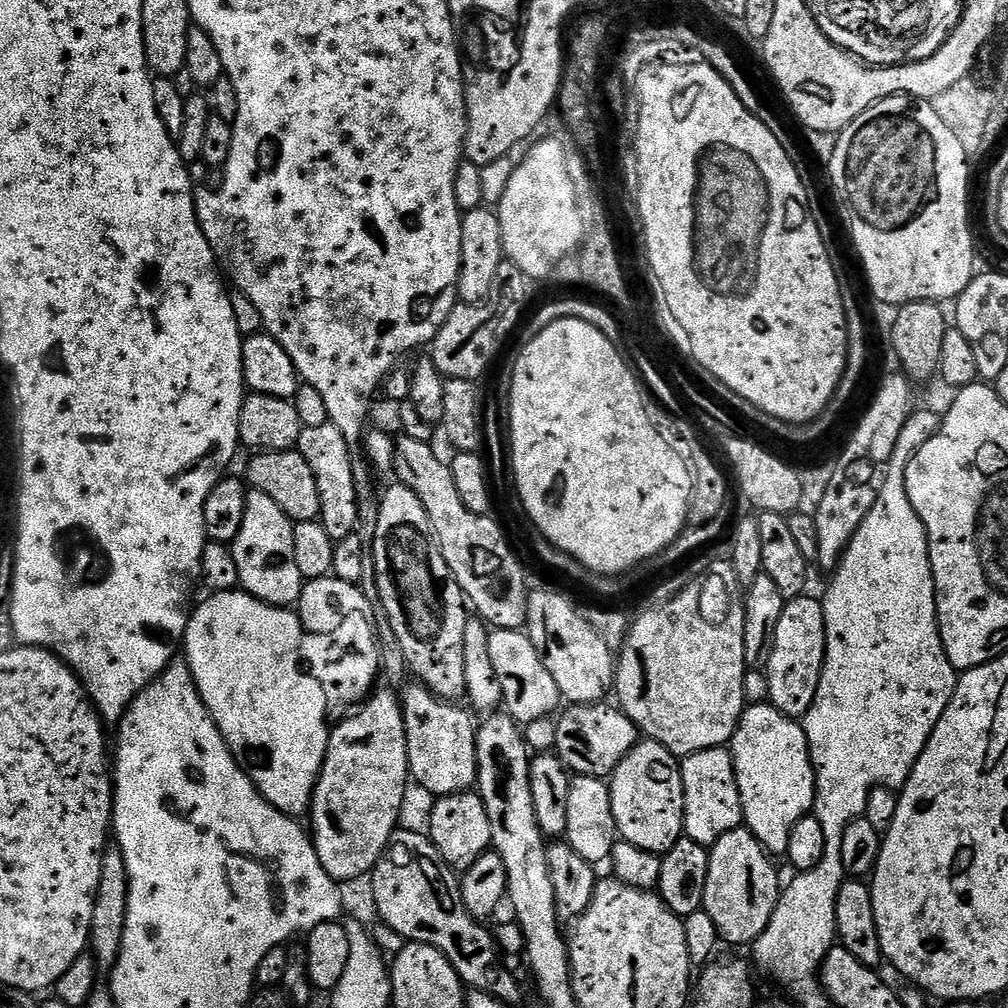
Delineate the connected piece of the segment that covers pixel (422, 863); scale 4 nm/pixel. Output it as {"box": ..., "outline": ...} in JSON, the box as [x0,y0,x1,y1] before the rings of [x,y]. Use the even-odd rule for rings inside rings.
{"box":[370,830,520,1006],"outline":[[[397,830],[370,873],[372,900],[387,927],[404,936],[405,941],[425,944],[438,950],[452,963],[469,989],[494,993],[502,1002],[516,1006],[520,984],[508,968],[500,968],[496,940],[485,925],[469,914],[462,902],[457,873],[438,854],[431,839],[422,833]]]}

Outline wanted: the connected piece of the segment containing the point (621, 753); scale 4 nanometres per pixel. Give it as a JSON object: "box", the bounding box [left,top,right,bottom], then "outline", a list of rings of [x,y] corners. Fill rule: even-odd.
{"box":[554,702,642,777],"outline":[[[608,702],[565,707],[559,713],[556,725],[558,742],[554,749],[555,755],[560,757],[565,768],[577,776],[611,777],[612,771],[620,765],[622,758],[626,758],[626,754],[630,754],[633,746],[642,739],[636,723],[625,712],[621,712],[619,707],[612,705],[611,708]]]}

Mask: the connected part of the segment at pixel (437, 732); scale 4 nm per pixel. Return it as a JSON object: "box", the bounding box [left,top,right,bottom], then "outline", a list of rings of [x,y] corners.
{"box":[402,682,478,798],"outline":[[[419,682],[409,683],[403,689],[402,707],[411,779],[425,787],[436,798],[475,789],[478,724],[477,721],[472,721],[473,713],[459,703],[441,700],[426,685]]]}

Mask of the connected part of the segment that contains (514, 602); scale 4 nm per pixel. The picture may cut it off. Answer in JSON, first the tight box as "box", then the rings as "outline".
{"box":[392,434,530,629],"outline":[[[403,434],[397,435],[395,441],[392,463],[395,479],[410,486],[410,490],[418,494],[422,506],[426,506],[436,545],[440,547],[446,566],[450,566],[475,615],[493,629],[523,629],[528,622],[530,587],[524,577],[524,568],[515,550],[508,545],[508,536],[500,529],[499,522],[492,520],[491,515],[479,516],[466,510],[458,498],[458,486],[454,486],[451,463],[443,460],[432,444],[417,442],[415,438]]]}

